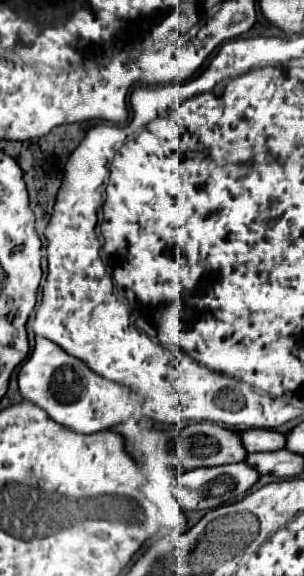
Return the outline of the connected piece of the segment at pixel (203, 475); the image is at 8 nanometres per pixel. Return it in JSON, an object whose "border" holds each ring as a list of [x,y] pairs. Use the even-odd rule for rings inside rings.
{"border":[[[232,463],[232,465],[220,465],[220,467],[200,467],[200,469],[182,473],[172,493],[184,511],[216,509],[236,497],[242,497],[256,483],[256,479],[258,479],[258,473],[244,463]]]}

